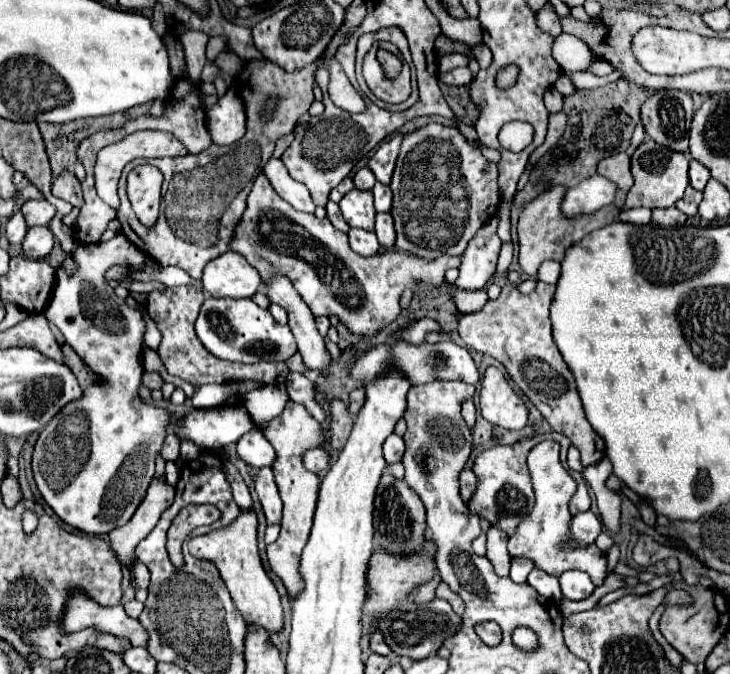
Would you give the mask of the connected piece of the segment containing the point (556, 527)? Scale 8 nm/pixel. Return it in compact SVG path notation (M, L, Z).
M542 441L532 447L528 453L528 471L532 479L532 487L536 493L536 505L520 521L516 533L508 541L508 551L512 557L532 559L536 567L544 569L550 575L562 575L568 569L578 569L590 575L594 585L600 585L606 577L606 555L598 551L598 547L586 547L586 551L554 551L554 543L566 535L566 527L570 527L570 511L568 501L576 491L576 481L560 463L560 445L556 441Z

